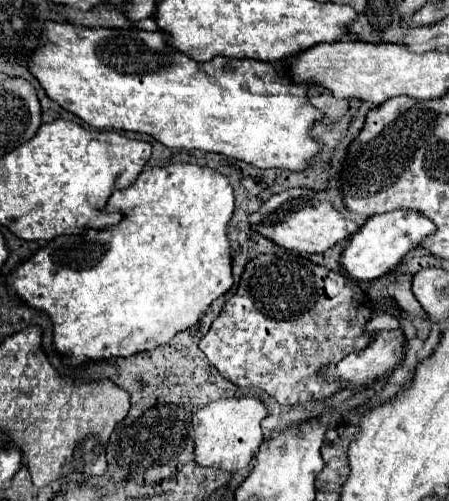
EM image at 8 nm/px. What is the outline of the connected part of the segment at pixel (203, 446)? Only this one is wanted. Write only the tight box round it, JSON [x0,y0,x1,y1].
[192,397,266,471]

